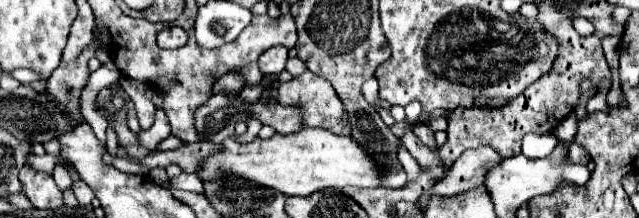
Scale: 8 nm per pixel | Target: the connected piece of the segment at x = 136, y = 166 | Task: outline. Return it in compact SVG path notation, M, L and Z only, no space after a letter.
M105 151L102 158L107 165L112 164L113 167L128 174L146 176L149 172L149 169L143 167L139 162L127 160L118 156L113 157L107 151Z

